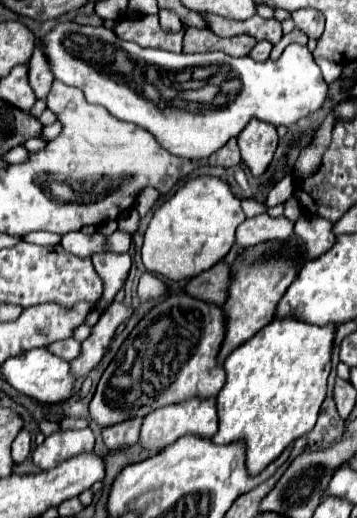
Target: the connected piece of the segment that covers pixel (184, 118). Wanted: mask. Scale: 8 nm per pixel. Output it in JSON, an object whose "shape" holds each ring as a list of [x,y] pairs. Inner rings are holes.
{"shape":[[[76,22],[56,24],[46,36],[38,38],[38,44],[42,46],[46,58],[50,58],[50,70],[56,80],[82,90],[90,104],[104,106],[114,118],[136,124],[138,128],[154,134],[156,142],[160,142],[162,148],[182,158],[208,158],[210,154],[226,146],[230,138],[236,138],[252,118],[258,118],[260,122],[270,122],[272,126],[292,126],[300,118],[306,118],[308,114],[316,112],[324,104],[328,92],[328,84],[324,82],[320,68],[314,62],[314,56],[306,46],[300,44],[290,44],[276,62],[254,62],[250,56],[234,58],[224,52],[174,54],[154,48],[140,48],[138,44],[120,40],[112,30],[104,26],[94,28],[80,26]],[[94,44],[112,44],[114,48],[126,52],[128,60],[132,62],[132,74],[120,76],[112,70],[100,68],[98,64],[90,62],[88,52],[94,52]]]}

